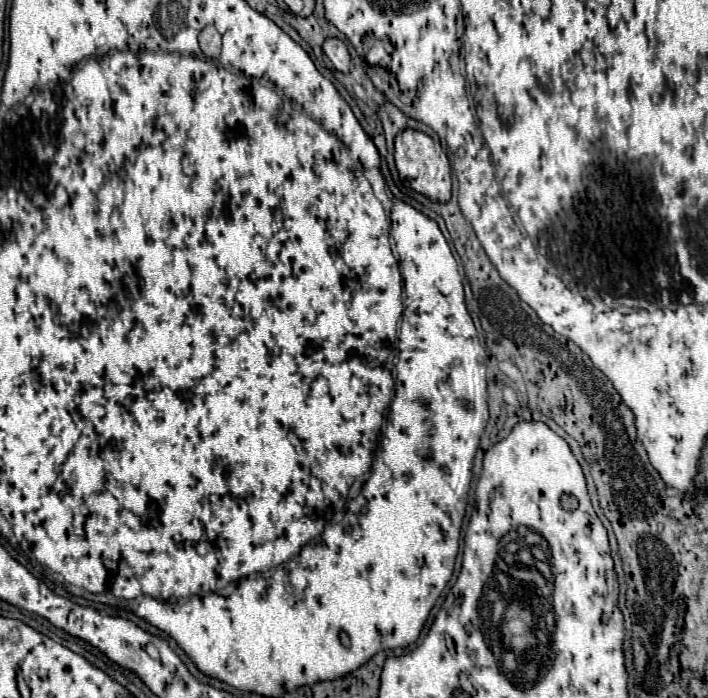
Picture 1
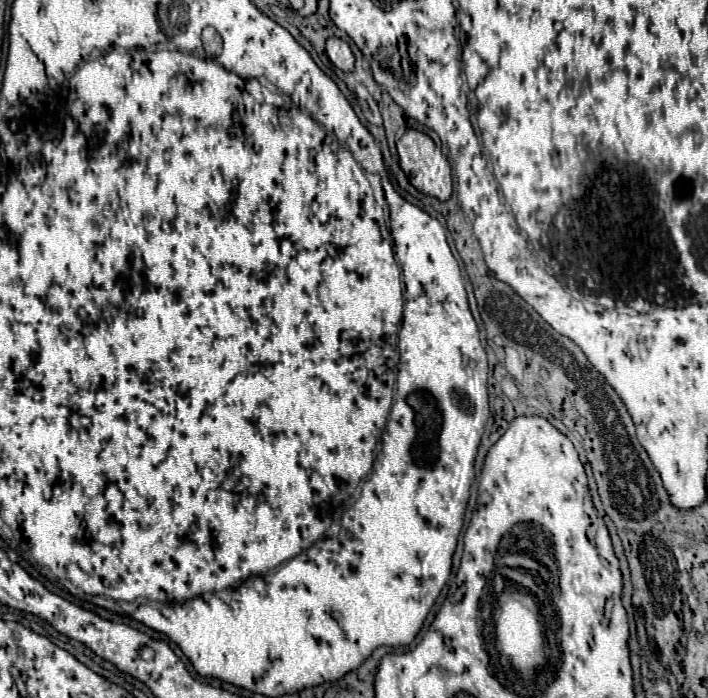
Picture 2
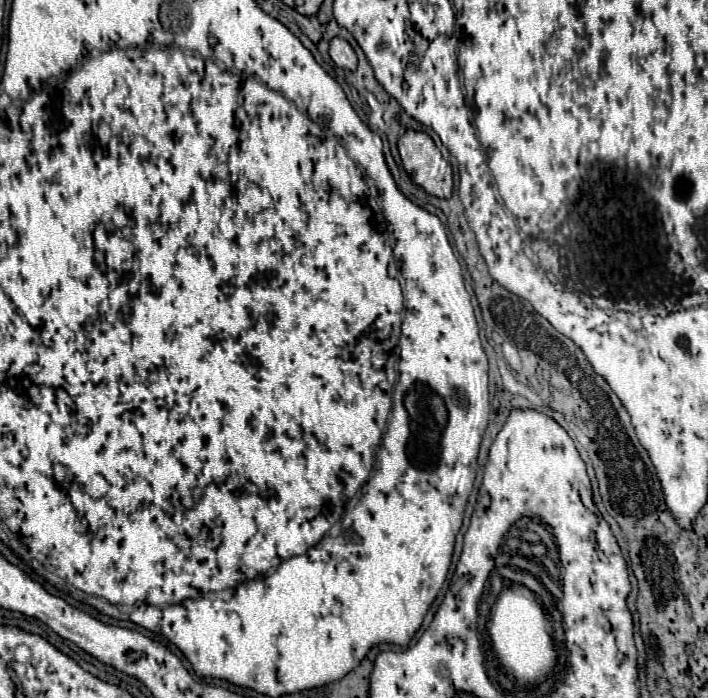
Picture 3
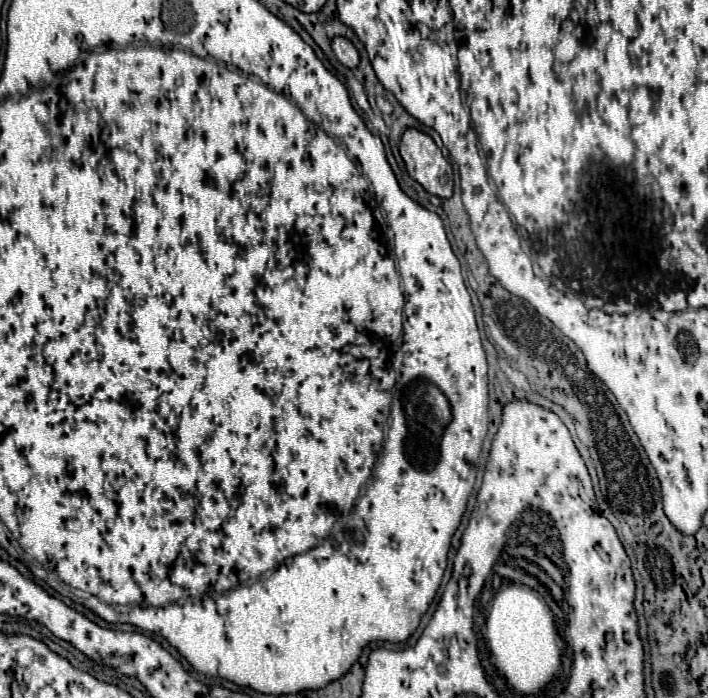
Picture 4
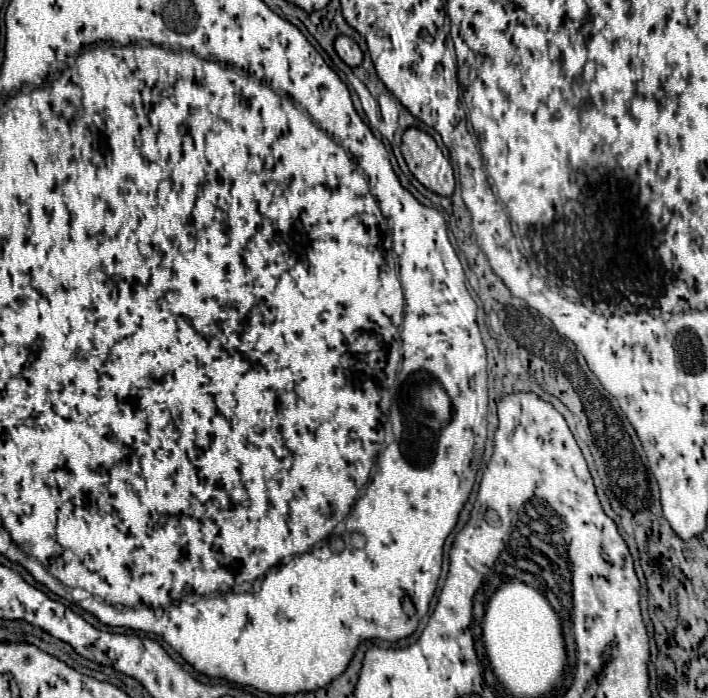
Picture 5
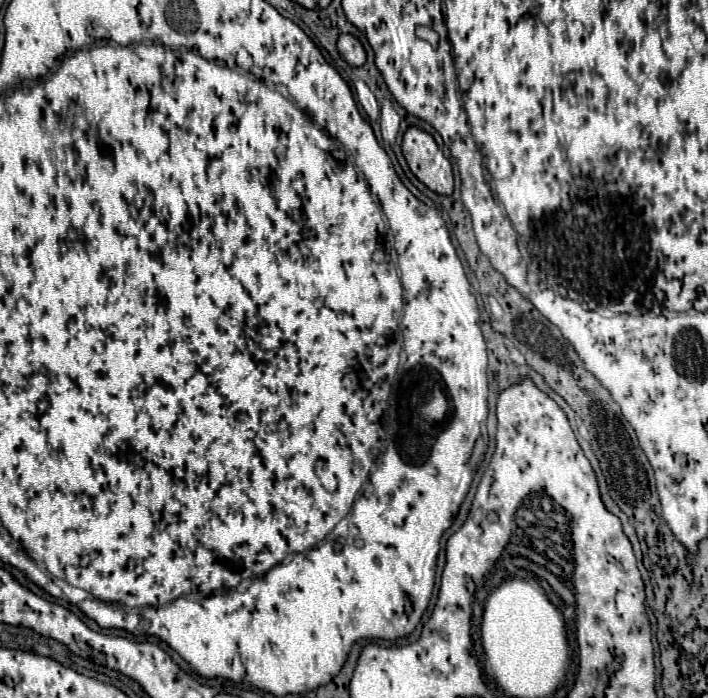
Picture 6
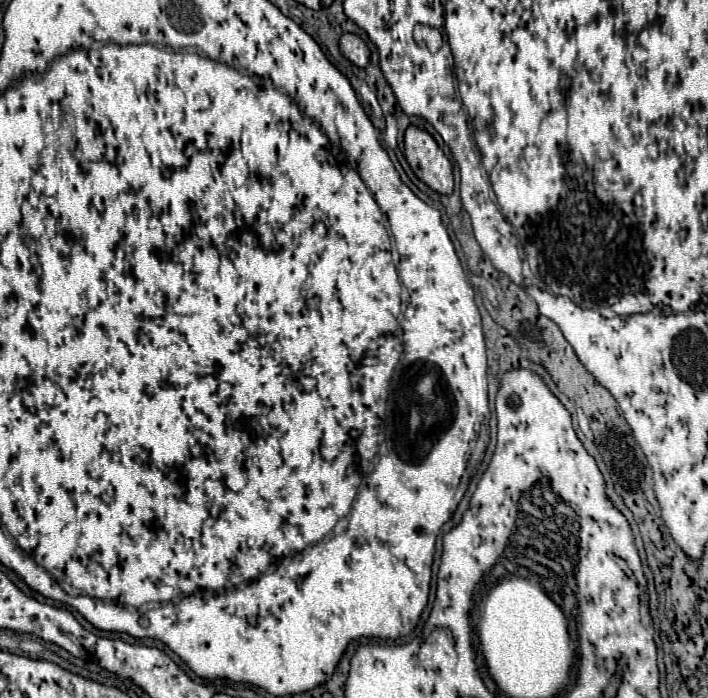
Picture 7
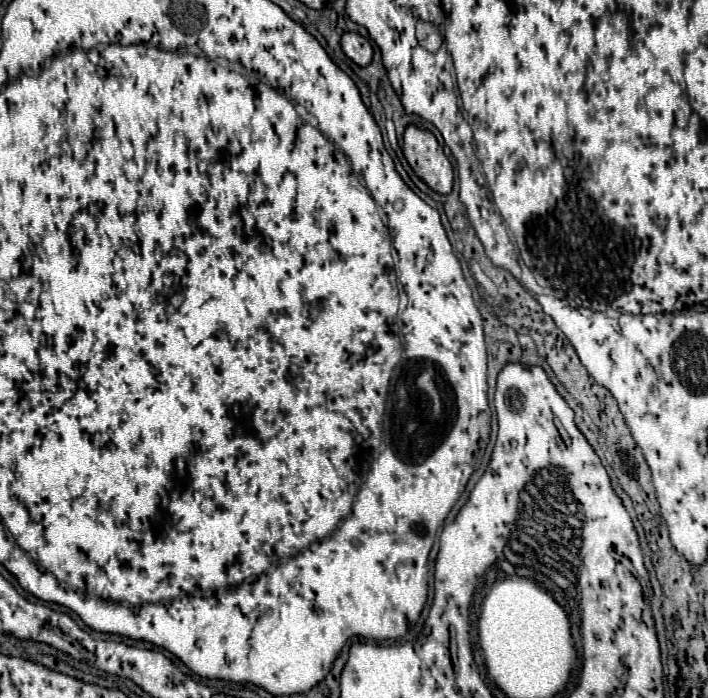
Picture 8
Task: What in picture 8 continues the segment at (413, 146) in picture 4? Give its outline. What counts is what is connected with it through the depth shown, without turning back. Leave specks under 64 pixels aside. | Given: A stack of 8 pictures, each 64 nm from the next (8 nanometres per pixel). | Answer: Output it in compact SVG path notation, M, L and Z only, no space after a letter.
M408 126L404 132L402 152L418 178L422 178L432 190L450 194L454 180L452 164L432 132Z

